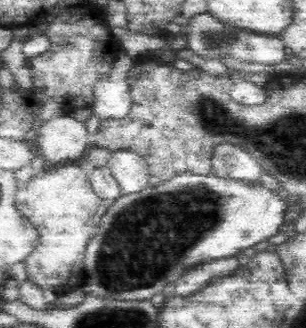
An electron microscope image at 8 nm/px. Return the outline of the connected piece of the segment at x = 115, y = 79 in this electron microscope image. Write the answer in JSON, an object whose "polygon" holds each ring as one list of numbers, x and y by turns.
{"polygon":[[118,56,115,59,114,70,105,81,94,85,95,99,92,108,104,119,119,119,130,114,133,100,130,87,124,74,126,66,132,66,128,56]]}

